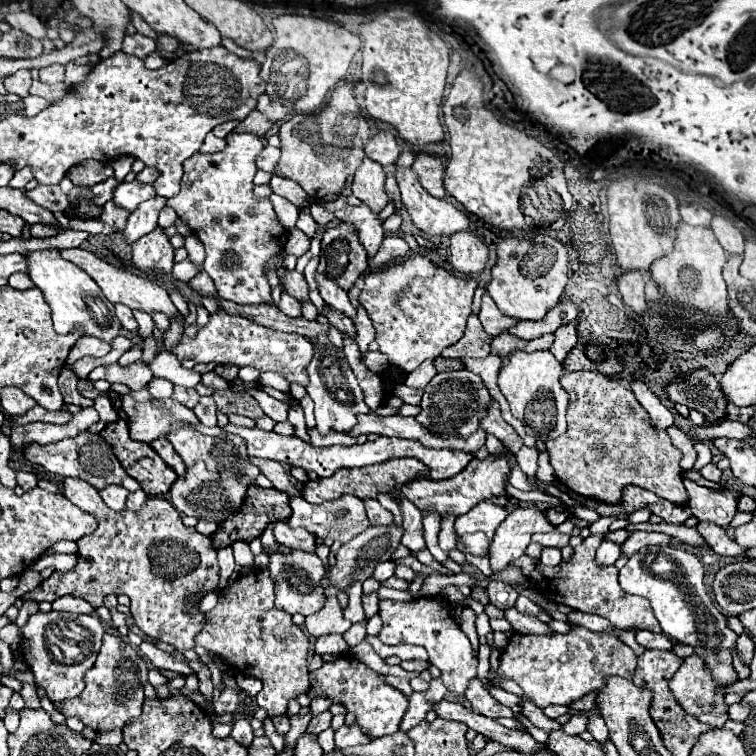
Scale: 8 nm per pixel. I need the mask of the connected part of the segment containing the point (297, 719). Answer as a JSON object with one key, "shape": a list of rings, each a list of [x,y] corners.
{"shape":[[[306,714],[306,716],[290,716],[290,724],[292,724],[292,728],[290,728],[288,734],[286,734],[286,742],[288,742],[288,746],[294,746],[296,740],[298,740],[298,736],[302,736],[302,732],[306,732],[310,718],[312,718],[312,716],[308,716],[308,714]]]}

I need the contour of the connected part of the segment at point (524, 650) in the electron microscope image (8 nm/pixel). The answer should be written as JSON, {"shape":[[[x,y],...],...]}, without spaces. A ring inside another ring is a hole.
{"shape":[[[574,626],[568,634],[512,634],[508,648],[502,652],[498,674],[514,680],[538,708],[546,708],[548,704],[568,706],[584,694],[600,690],[608,676],[632,680],[634,668],[636,654],[618,638],[616,632],[592,632]]]}

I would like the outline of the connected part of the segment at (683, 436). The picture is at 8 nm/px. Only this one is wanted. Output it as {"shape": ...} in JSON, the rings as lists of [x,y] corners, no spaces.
{"shape":[[[670,426],[670,428],[666,428],[666,432],[668,432],[668,436],[672,438],[672,444],[684,454],[684,458],[682,458],[682,468],[684,470],[690,470],[692,468],[692,464],[694,464],[694,460],[696,460],[696,450],[694,450],[694,442],[692,442],[692,438],[686,434],[686,432],[682,432],[680,428],[676,428],[676,426]]]}

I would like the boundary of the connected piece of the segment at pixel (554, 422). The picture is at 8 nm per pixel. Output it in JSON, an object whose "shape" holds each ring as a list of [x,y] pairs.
{"shape":[[[540,350],[540,352],[512,352],[500,372],[498,372],[498,388],[506,396],[512,414],[526,424],[526,432],[534,434],[536,438],[548,440],[548,438],[558,438],[560,434],[566,432],[566,406],[568,406],[568,396],[566,390],[560,386],[560,376],[564,368],[562,364],[554,358],[552,352]]]}

